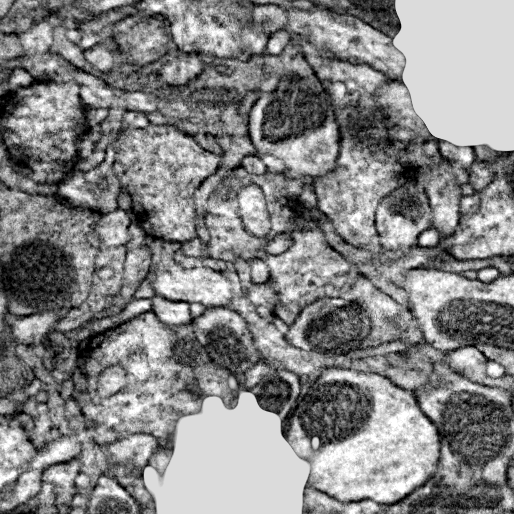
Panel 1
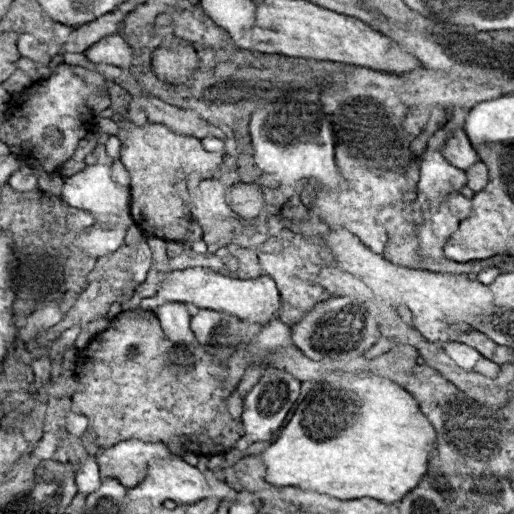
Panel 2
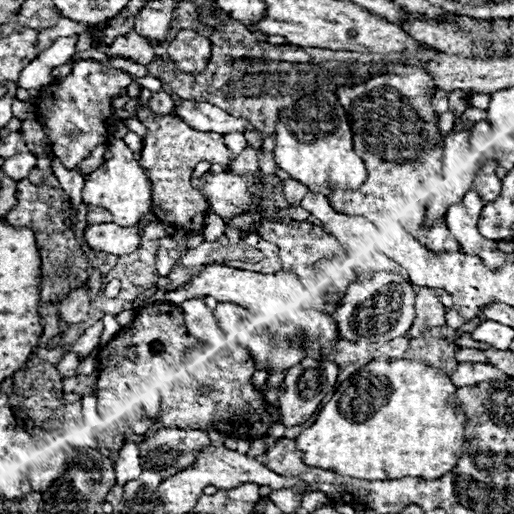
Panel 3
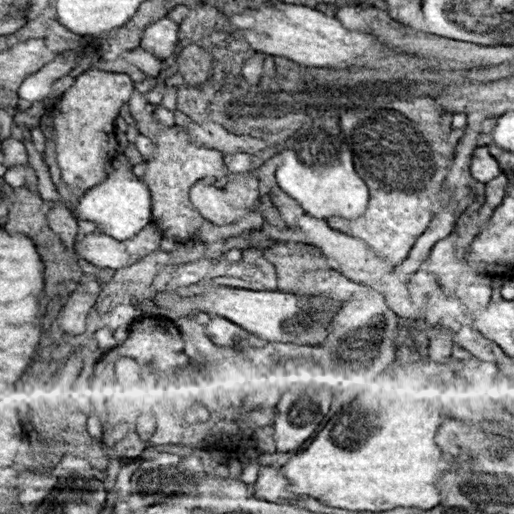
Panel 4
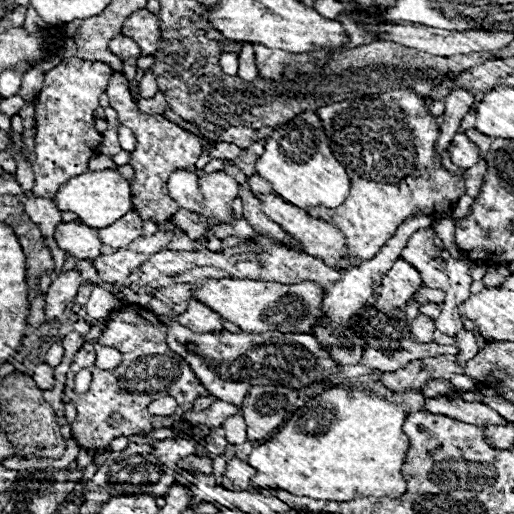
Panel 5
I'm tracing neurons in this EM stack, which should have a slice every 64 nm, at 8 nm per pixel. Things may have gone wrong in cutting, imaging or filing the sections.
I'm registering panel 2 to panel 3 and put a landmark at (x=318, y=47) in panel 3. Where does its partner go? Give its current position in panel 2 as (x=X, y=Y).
(x=301, y=56)

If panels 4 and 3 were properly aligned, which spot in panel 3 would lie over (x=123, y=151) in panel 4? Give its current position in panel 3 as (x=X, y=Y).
(x=122, y=137)

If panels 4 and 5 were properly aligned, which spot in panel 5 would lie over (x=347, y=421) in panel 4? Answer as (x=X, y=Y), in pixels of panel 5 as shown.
(x=315, y=410)

